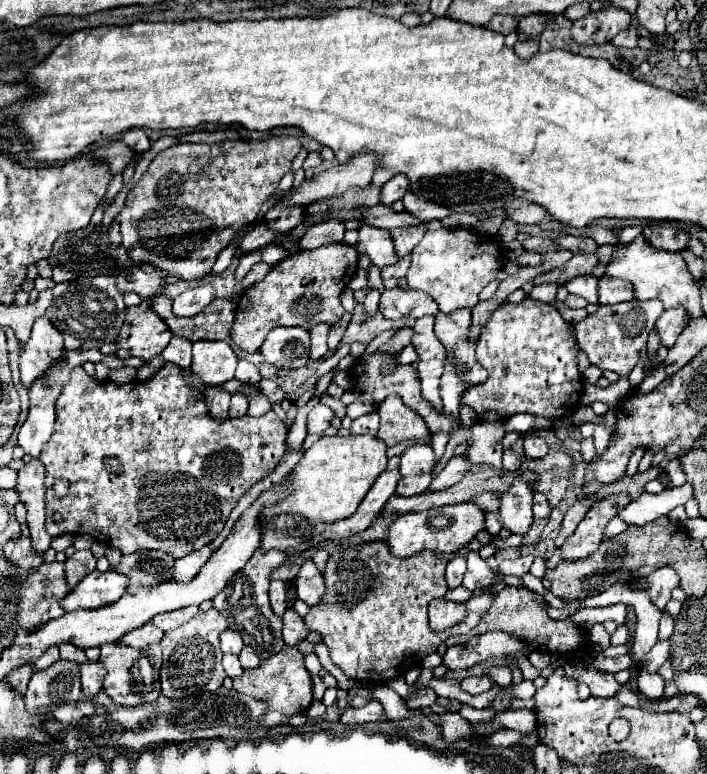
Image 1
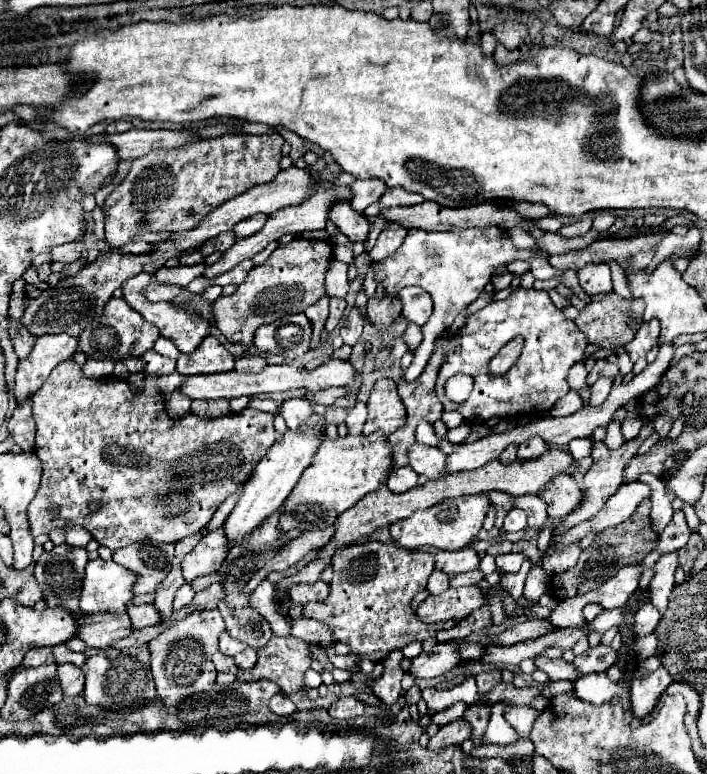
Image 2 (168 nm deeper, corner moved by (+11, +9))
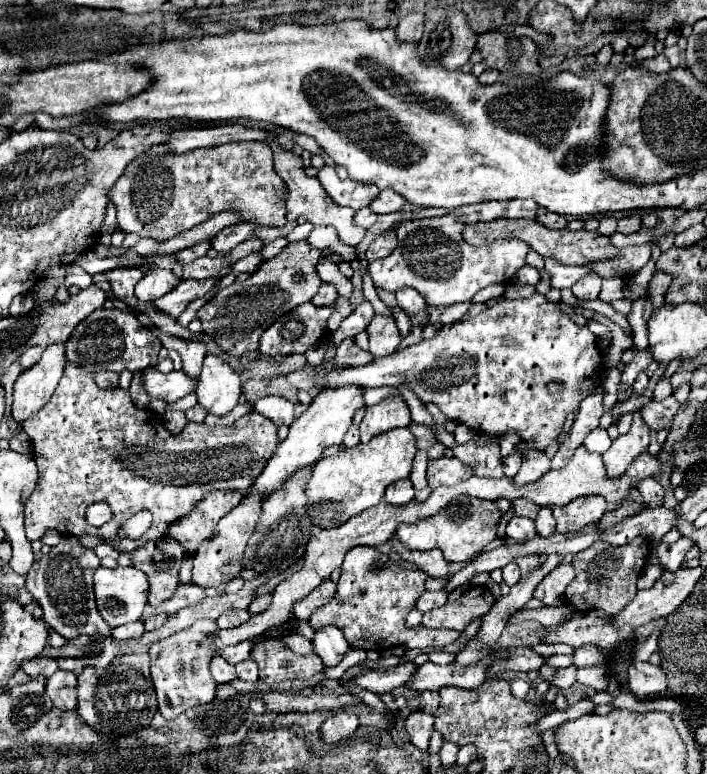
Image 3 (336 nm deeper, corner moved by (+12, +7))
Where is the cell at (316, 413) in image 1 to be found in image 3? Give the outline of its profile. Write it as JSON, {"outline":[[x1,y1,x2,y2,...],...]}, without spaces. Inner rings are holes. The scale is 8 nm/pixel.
{"outline":[[265,396,255,402,253,410,273,420,277,426,289,426,295,420,295,404,283,396]]}

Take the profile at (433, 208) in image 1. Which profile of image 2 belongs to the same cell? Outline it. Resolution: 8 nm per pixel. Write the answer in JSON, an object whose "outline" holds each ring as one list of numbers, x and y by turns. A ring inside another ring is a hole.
{"outline":[[388,188,384,192,384,196,380,198,382,208,392,208,392,206,412,206,412,204,420,204,424,202,424,198,420,198,420,194,412,194,406,192,402,188]]}

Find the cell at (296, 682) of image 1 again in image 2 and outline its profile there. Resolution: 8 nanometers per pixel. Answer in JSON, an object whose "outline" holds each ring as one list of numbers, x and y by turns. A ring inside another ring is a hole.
{"outline":[[272,636,266,646,258,648,258,664,252,670,240,670,238,680,250,682,250,680,272,680,280,686,282,694,294,694,300,692,304,686,304,672,310,668,312,656,310,656,310,646,306,642,300,642,300,638,286,636,278,638]]}

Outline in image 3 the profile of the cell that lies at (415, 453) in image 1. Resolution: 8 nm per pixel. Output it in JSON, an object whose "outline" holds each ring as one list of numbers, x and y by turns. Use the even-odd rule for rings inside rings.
{"outline":[[441,456,437,460,429,460,429,464,427,464,427,484,431,490,435,490,439,486,459,484,459,482,467,480,471,474,473,474,471,468,463,466,463,462,457,460,455,456,453,458]]}

